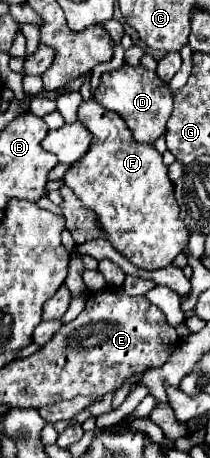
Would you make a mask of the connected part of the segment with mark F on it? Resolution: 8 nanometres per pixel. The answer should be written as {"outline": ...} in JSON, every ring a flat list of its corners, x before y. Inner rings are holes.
{"outline":[[90,99,78,107,78,121,92,133,86,155,68,167,64,183,76,193,82,205,96,213,98,223,116,251,132,265,158,271,168,267,184,251,190,231,182,225,174,185,162,155,150,143,138,143,120,115]]}

